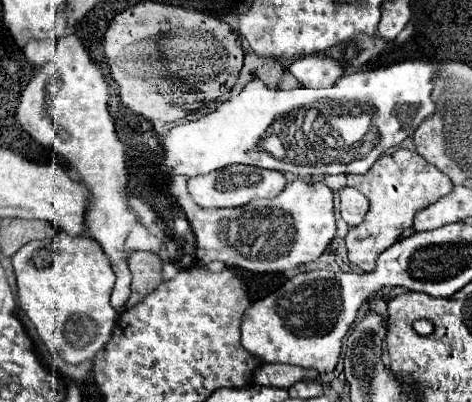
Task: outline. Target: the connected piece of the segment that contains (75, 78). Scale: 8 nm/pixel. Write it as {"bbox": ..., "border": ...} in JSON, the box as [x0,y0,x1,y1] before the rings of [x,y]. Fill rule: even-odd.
{"bbox":[17,33,163,313],"border":[[[75,33],[57,41],[53,63],[41,67],[41,71],[25,87],[21,103],[17,107],[17,121],[35,141],[65,157],[79,173],[79,181],[91,189],[93,197],[85,217],[87,235],[91,235],[103,247],[105,255],[111,261],[111,269],[117,275],[111,305],[117,313],[123,313],[125,301],[131,293],[131,271],[127,267],[129,253],[161,249],[163,241],[149,235],[149,231],[135,219],[135,215],[127,207],[125,147],[117,139],[115,125],[107,111],[109,85],[105,83],[101,69],[91,61],[81,39]]]}

